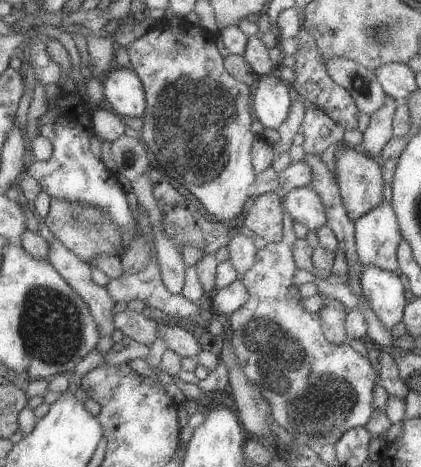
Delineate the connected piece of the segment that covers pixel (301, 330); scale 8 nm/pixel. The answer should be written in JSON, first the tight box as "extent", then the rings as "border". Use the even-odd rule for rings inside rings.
{"extent":[225,220,379,451],"border":[[[283,220],[283,240],[267,243],[261,250],[257,250],[253,266],[245,274],[241,274],[240,282],[249,296],[247,302],[226,319],[225,324],[231,331],[230,343],[237,366],[241,368],[245,378],[259,388],[275,423],[291,434],[295,442],[317,451],[324,444],[335,445],[343,432],[363,427],[368,422],[372,415],[372,391],[379,379],[367,354],[363,356],[347,344],[329,344],[324,338],[319,314],[307,312],[302,307],[303,298],[291,285],[296,270],[291,254],[291,244],[295,240],[292,220]]]}

